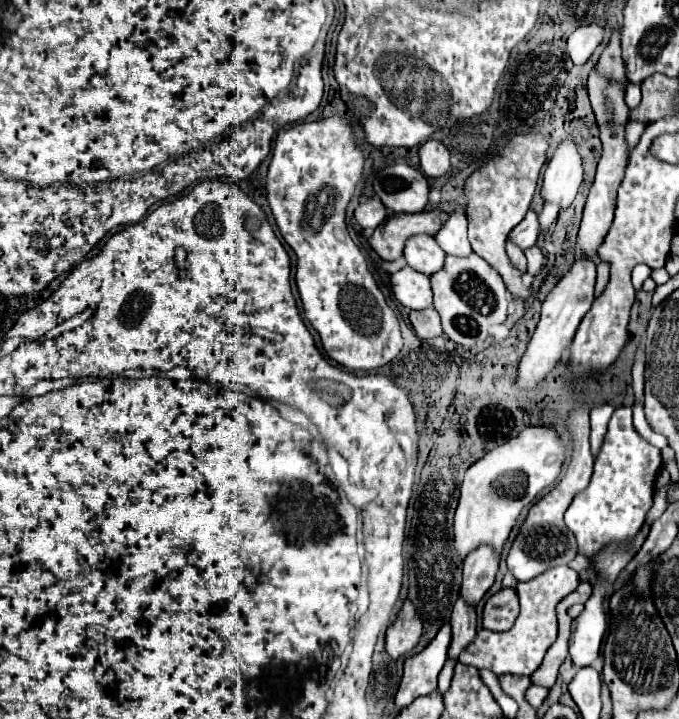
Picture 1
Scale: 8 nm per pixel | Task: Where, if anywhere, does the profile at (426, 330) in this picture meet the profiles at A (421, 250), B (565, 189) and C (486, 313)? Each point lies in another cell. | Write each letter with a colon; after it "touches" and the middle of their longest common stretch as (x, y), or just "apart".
A: apart
B: apart
C: touches (439, 318)

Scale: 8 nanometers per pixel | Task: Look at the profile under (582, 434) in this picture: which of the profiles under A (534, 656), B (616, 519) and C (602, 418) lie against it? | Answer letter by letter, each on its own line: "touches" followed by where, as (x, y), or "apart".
A: touches (542, 572)
B: touches (570, 504)
C: touches (589, 435)

